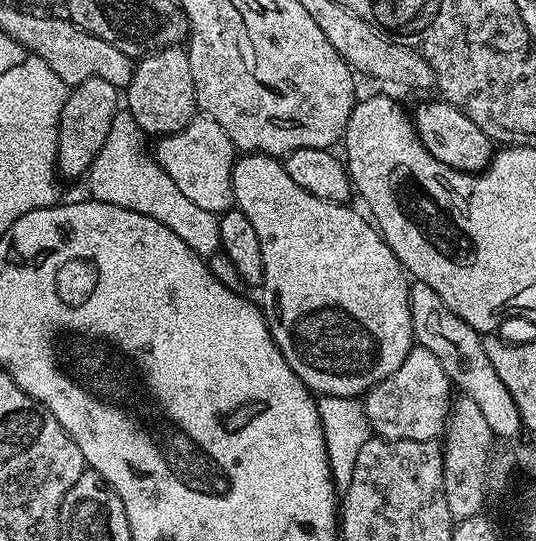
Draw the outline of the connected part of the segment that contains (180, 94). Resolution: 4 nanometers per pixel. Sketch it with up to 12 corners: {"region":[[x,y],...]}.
{"region":[[187,48],[135,62],[126,111],[145,135],[169,137],[198,110]]}

